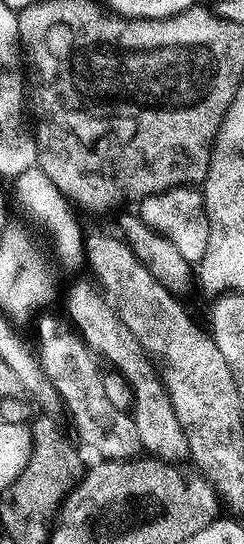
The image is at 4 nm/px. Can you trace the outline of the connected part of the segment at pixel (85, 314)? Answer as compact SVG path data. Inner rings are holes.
M90 279L87 280L73 283L67 292L68 321L82 337L83 343L100 357L103 355L112 364L111 368L128 383L129 390L132 391L129 415L137 426L140 449L148 457L164 462L180 462L179 460L183 459L186 461L191 455L189 442L185 438L185 430L181 430L181 422L177 422L173 402L169 402L169 394L163 379L159 376L158 368L151 357L143 351L137 338L129 334L124 317L115 311L102 291Z

